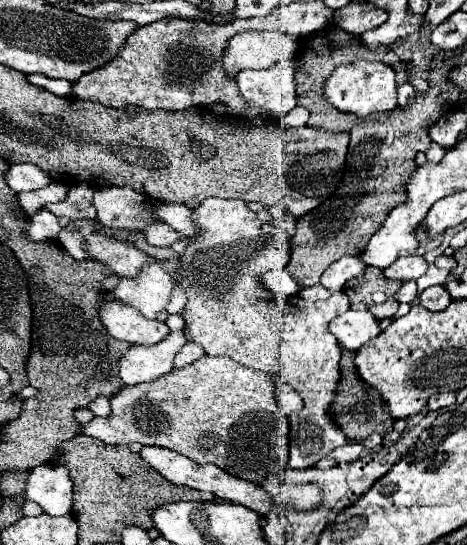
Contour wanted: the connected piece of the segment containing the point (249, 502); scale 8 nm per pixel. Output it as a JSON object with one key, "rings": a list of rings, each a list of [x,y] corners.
{"rings":[[[142,447],[140,455],[158,473],[162,473],[168,481],[172,481],[176,485],[186,485],[186,487],[192,487],[192,489],[198,489],[198,491],[210,491],[210,493],[214,493],[216,497],[220,497],[224,501],[244,505],[244,507],[256,511],[258,515],[266,515],[270,511],[270,507],[272,507],[270,493],[264,491],[260,485],[254,485],[254,483],[248,483],[244,479],[232,477],[232,475],[224,473],[220,467],[216,467],[216,465],[198,465],[198,463],[190,461],[188,457],[184,457],[184,455],[176,453],[176,451],[168,451],[164,447]]]}

